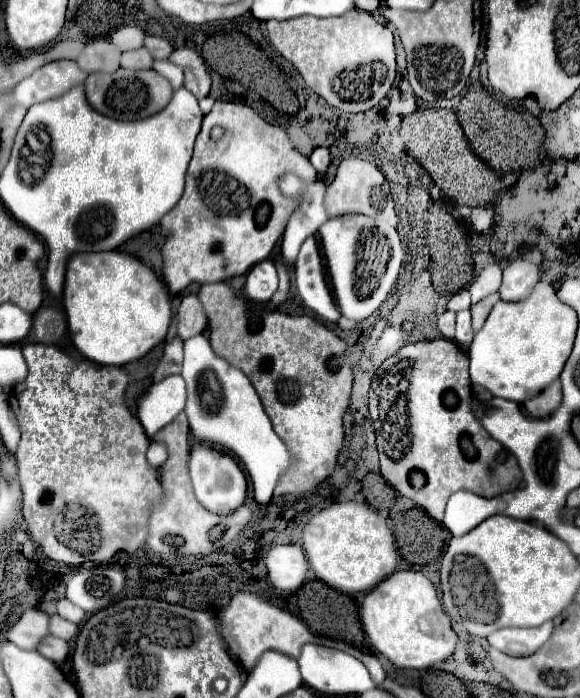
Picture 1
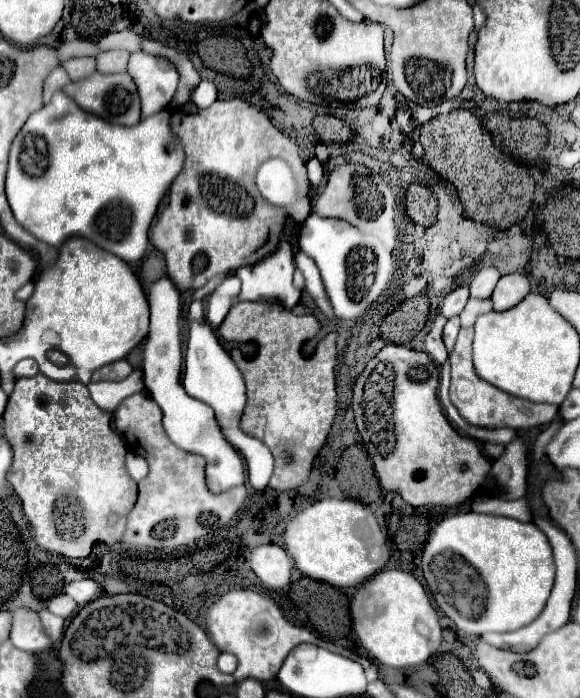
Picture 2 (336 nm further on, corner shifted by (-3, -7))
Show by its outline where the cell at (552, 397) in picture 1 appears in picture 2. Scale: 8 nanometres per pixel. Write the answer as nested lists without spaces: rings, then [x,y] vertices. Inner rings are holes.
[[[462,329],[456,341],[454,351],[450,353],[450,363],[452,363],[452,385],[450,385],[450,399],[456,403],[460,415],[468,419],[472,425],[480,427],[512,427],[512,429],[530,429],[536,425],[548,425],[556,419],[558,415],[558,405],[548,405],[548,403],[534,403],[526,401],[520,397],[514,397],[486,381],[482,381],[472,367],[472,339],[474,339],[474,329]]]

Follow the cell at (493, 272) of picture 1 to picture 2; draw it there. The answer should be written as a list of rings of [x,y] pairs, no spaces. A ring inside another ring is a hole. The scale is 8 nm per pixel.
[[[482,267],[476,277],[472,279],[470,283],[470,297],[476,297],[476,299],[488,299],[500,279],[500,271],[496,267]]]

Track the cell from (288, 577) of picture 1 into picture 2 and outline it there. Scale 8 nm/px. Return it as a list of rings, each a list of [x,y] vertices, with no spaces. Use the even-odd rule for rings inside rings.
[[[274,543],[260,545],[252,551],[252,571],[258,575],[258,579],[272,587],[272,589],[284,589],[290,583],[292,575],[292,557]]]

